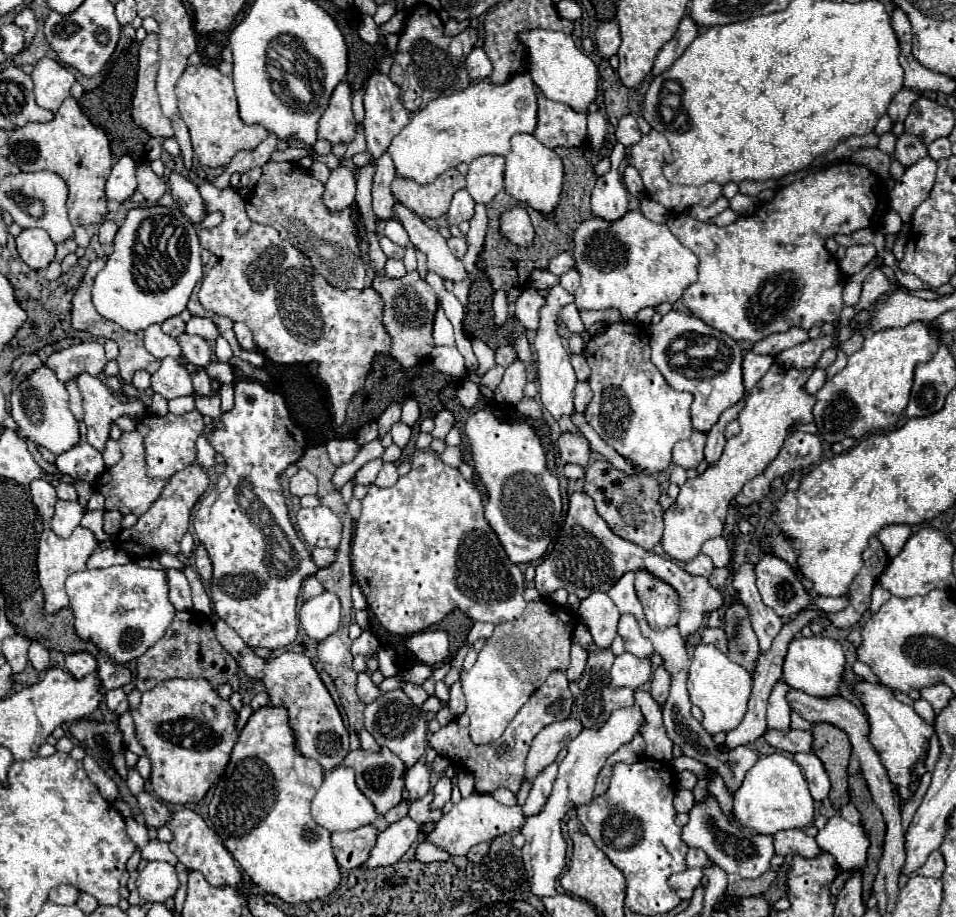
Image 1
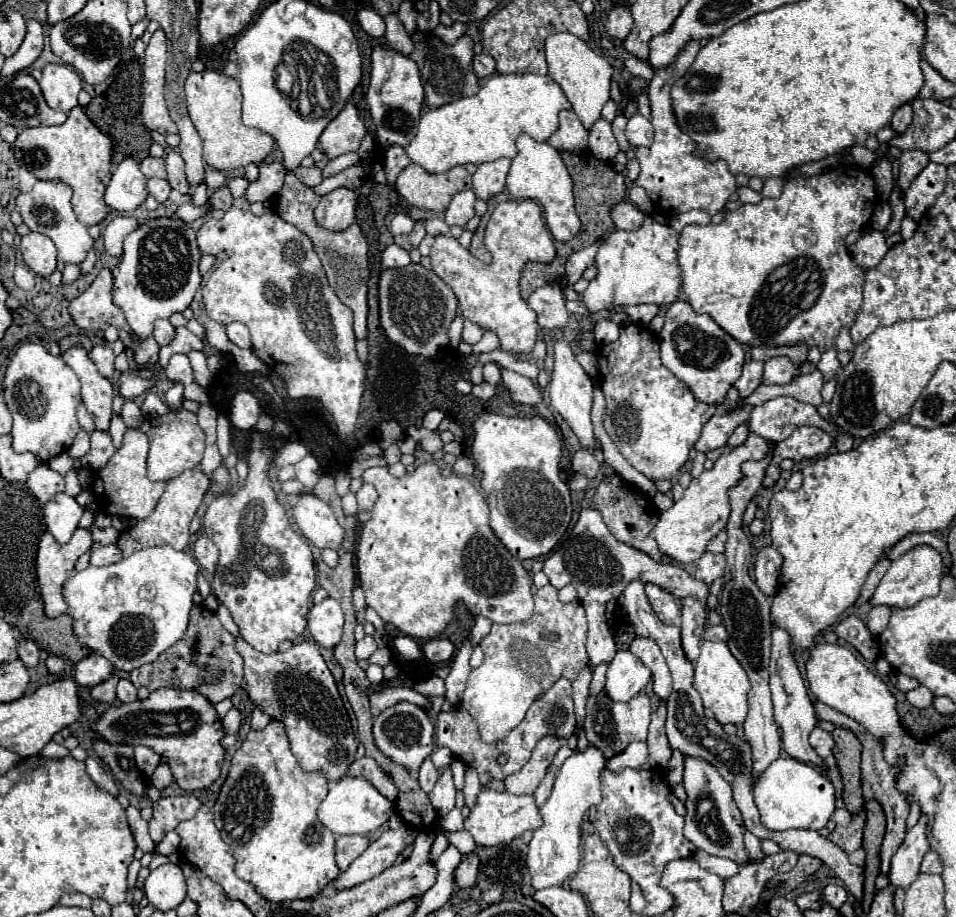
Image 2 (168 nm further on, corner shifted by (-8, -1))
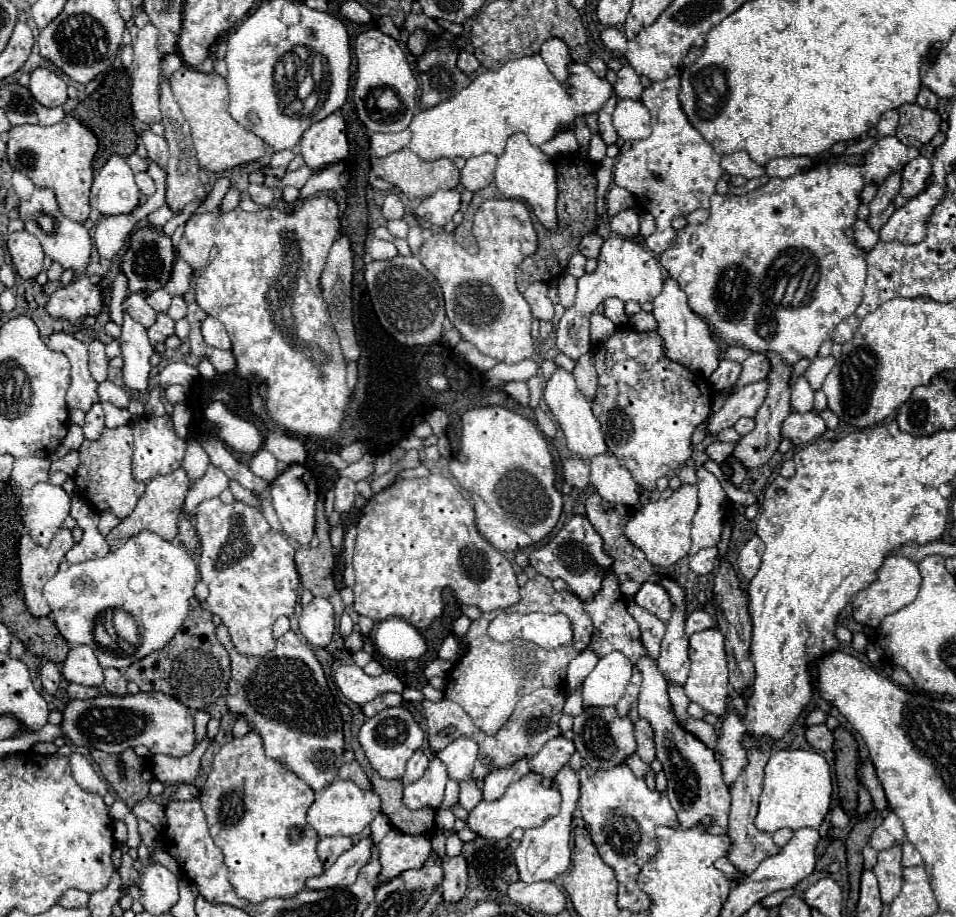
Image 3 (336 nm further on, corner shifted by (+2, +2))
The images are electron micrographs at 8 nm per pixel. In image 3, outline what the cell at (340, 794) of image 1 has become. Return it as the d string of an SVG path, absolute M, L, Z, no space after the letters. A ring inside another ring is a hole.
M333 780L325 790L315 794L315 802L307 812L307 822L319 836L355 836L361 834L379 812L381 800L373 790L361 790L351 780Z

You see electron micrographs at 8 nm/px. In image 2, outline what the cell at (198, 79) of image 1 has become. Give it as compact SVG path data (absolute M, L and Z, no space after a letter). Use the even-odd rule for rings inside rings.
M217 71L189 73L185 79L185 95L189 117L203 139L203 157L207 165L217 171L233 171L237 167L247 167L249 163L261 163L271 155L275 139L241 123L241 89L233 77Z

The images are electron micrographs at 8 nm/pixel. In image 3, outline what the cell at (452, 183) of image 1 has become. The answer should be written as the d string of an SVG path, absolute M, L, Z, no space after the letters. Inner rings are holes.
M403 148L385 158L375 158L375 160L371 160L371 166L373 166L375 176L391 182L407 198L425 198L441 188L449 190L449 188L459 186L459 170L455 168L455 164L449 158L439 158L435 162L421 162L419 156L415 152L411 152L409 148Z

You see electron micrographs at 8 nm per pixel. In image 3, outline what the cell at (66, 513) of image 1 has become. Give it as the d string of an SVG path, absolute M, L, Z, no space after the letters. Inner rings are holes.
M49 482L35 484L21 496L23 524L41 546L49 546L61 522L69 516L69 496L61 486Z

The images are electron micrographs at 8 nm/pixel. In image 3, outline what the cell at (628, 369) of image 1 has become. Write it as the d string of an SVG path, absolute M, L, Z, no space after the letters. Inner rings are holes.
M623 326L623 328L617 328L617 332L605 342L601 344L597 350L595 350L595 370L597 370L597 376L599 376L599 388L597 388L597 396L593 400L593 414L597 416L597 420L601 422L601 428L603 428L603 434L605 434L605 442L607 442L607 448L609 452L613 452L619 460L619 464L623 468L627 468L631 472L631 476L635 478L635 482L645 488L645 490L655 490L655 482L661 478L661 476L671 476L673 470L677 470L683 462L689 460L691 456L691 434L693 430L707 420L707 416L711 414L711 394L713 394L713 388L709 386L709 382L703 378L703 376L697 376L693 372L689 372L687 368L683 368L681 364L677 362L671 362L669 358L665 358L663 354L663 342L661 342L661 336L657 332L637 332L629 326Z

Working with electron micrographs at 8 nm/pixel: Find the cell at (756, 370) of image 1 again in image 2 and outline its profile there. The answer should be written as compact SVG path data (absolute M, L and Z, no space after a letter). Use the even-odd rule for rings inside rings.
M747 361L743 365L741 377L735 381L735 387L739 389L741 397L751 395L761 385L761 375L763 375L763 363L761 361Z

